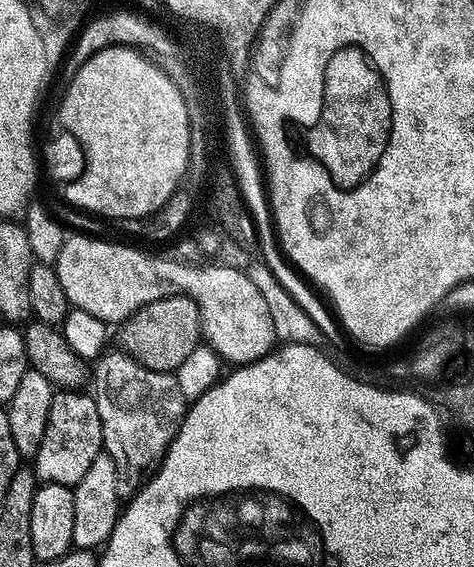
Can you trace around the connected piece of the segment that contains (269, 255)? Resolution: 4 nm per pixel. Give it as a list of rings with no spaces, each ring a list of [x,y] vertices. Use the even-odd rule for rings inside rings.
[[[231,116],[231,120],[221,120],[221,128],[231,128],[231,149],[226,151],[226,155],[229,157],[229,165],[235,173],[240,193],[250,212],[252,222],[255,224],[257,248],[259,252],[263,251],[261,260],[269,266],[269,270],[273,270],[277,282],[281,282],[281,286],[285,286],[285,290],[289,290],[289,294],[299,303],[301,310],[305,310],[305,314],[309,314],[309,318],[313,318],[313,322],[317,322],[317,326],[323,331],[324,341],[331,342],[331,340],[337,339],[338,336],[341,336],[341,328],[333,315],[332,309],[322,299],[319,301],[315,297],[316,289],[292,267],[287,257],[284,256],[283,249],[279,246],[275,222],[271,219],[271,205],[267,199],[265,173],[261,167],[261,156],[257,151],[256,141],[249,131],[248,121],[245,116]]]

